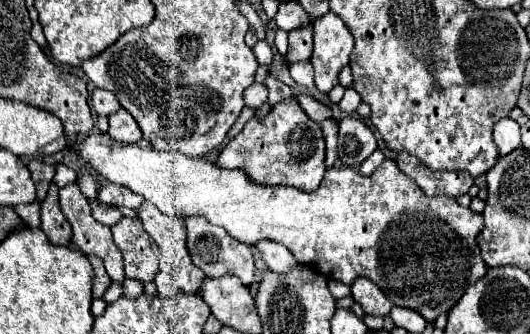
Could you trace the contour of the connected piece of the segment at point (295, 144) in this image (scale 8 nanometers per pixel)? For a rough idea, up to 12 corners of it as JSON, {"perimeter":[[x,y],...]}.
{"perimeter":[[297,101],[251,119],[217,165],[263,185],[319,187],[321,127]]}

